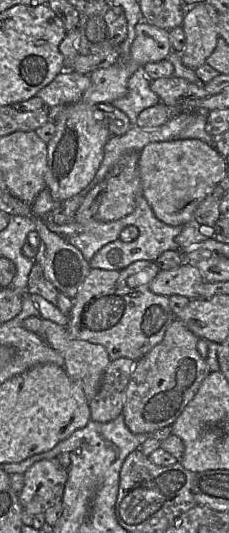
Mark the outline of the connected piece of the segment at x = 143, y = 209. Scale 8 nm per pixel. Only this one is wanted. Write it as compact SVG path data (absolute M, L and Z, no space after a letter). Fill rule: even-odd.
M143 195L138 197L138 203L132 213L115 221L102 222L92 217L84 223L71 220L58 225L48 221L46 225L50 231L78 248L91 268L105 270L121 270L140 260L155 262L167 250L179 251L175 238L183 228L183 226L170 226L160 221ZM127 226L135 226L139 230L138 237L132 242L119 240L120 232Z

